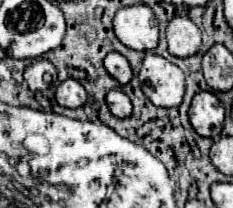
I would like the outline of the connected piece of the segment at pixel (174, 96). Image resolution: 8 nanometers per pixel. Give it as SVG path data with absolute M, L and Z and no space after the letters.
M147 54L139 72L143 94L161 108L179 106L185 94L185 74L163 56Z

